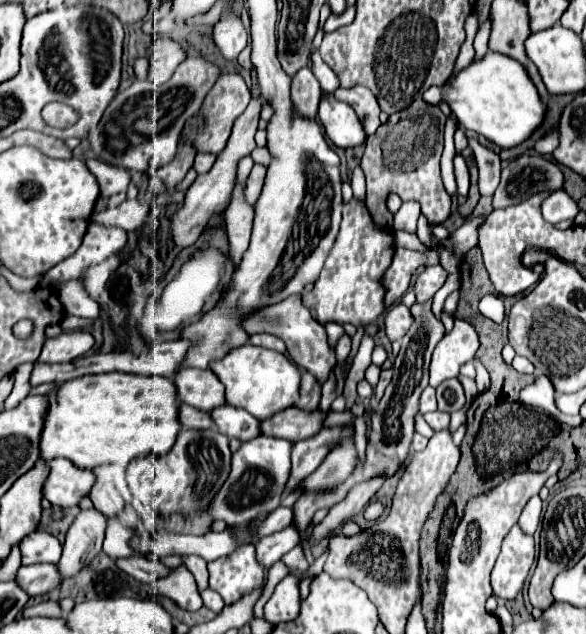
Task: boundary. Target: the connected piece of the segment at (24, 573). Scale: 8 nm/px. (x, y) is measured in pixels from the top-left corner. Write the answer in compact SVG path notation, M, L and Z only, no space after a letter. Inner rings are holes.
M30 565L20 567L16 573L16 583L30 595L46 595L48 591L56 589L60 585L60 577L56 571L56 565Z

